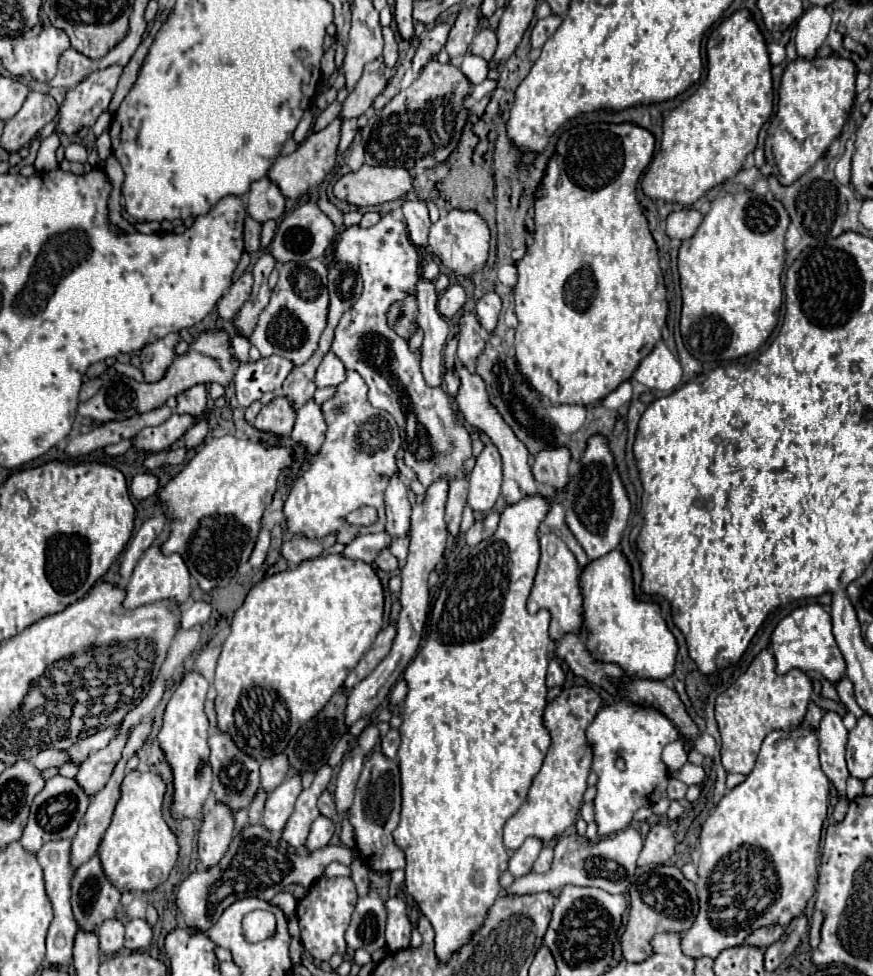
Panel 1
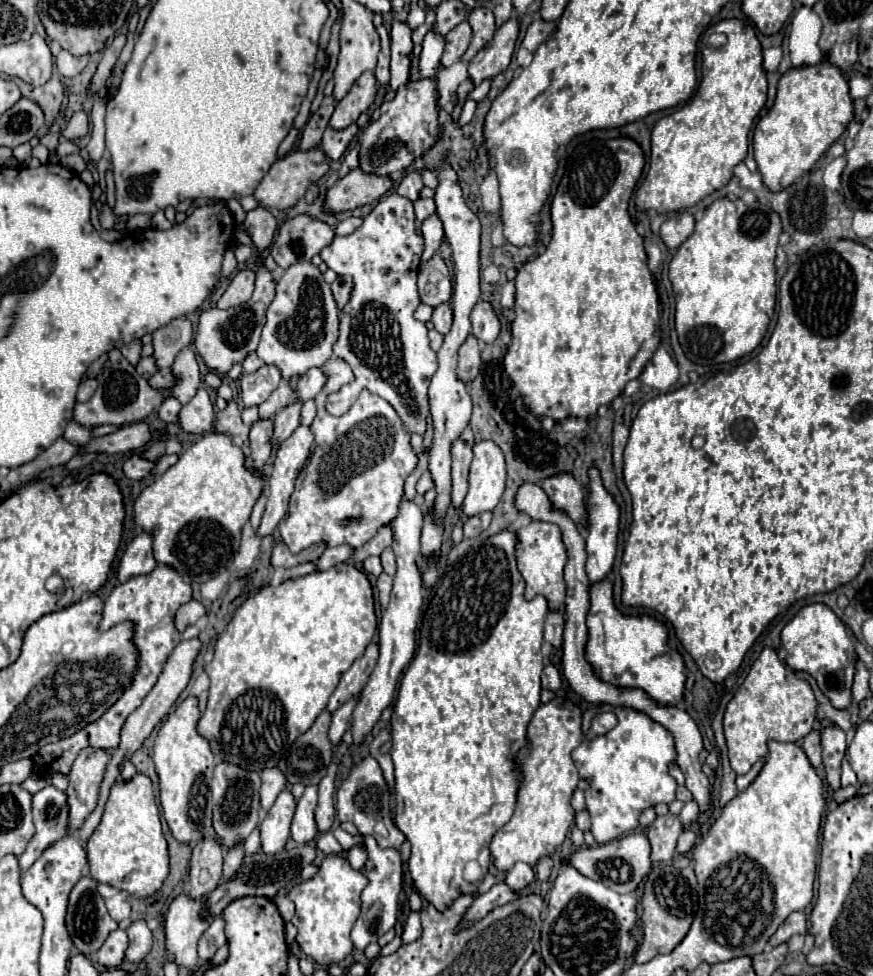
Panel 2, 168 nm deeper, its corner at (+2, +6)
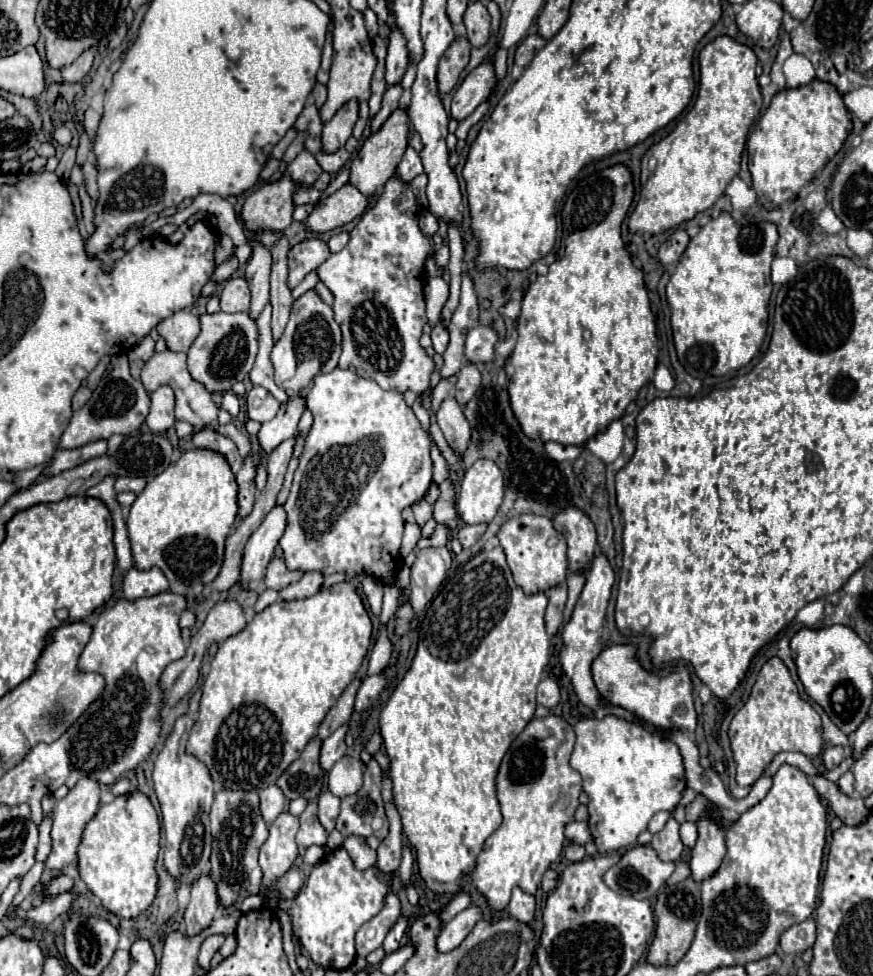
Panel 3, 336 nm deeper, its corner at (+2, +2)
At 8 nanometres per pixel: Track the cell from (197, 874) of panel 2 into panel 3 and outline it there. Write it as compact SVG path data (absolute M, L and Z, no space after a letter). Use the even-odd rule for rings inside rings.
M210 872L200 874L192 884L192 898L184 912L186 934L198 934L202 928L210 926L218 908L220 900L216 900L216 884L212 884Z

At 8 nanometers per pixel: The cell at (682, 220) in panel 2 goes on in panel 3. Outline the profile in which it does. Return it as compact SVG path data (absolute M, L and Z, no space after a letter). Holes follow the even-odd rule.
M682 228L674 230L674 232L662 242L662 246L660 246L660 250L658 250L658 260L660 260L664 266L676 264L676 262L680 260L682 252L684 252L686 246L688 246L688 240L690 240L690 236L688 236L686 230L682 230Z

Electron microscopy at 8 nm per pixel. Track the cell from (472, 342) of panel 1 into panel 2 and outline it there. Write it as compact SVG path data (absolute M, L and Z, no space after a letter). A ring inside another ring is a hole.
M470 336L462 348L460 348L460 360L458 360L458 370L456 376L464 384L472 382L480 372L480 346L474 336Z

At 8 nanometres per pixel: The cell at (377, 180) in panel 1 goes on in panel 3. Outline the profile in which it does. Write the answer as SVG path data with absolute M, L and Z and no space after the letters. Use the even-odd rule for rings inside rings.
M344 184L324 202L316 204L314 212L306 218L306 224L312 232L328 232L334 230L358 216L368 208L370 198L364 196L356 186Z

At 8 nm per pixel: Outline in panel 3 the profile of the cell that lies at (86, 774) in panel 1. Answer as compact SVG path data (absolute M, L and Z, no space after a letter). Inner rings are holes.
M78 780L76 786L56 804L54 808L54 826L52 826L52 852L46 860L46 866L50 870L62 870L66 868L70 862L76 860L76 852L82 840L82 832L86 828L86 824L92 820L92 816L96 816L100 806L100 784L96 784L96 780Z

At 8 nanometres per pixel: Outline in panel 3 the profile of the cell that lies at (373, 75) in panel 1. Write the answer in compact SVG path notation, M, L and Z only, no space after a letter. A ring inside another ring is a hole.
M350 100L344 104L336 116L324 124L322 132L322 146L326 152L334 152L346 144L346 140L352 136L352 128L358 120L358 100Z

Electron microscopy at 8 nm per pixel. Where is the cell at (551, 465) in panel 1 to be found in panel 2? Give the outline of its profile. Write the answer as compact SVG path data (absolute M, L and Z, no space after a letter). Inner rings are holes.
M568 474L552 476L552 480L544 480L542 490L550 498L554 510L562 510L580 528L588 526L588 510L586 510L584 492L572 476Z

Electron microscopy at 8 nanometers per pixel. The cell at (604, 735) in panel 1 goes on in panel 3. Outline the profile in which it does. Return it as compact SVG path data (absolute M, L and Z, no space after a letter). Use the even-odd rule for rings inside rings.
M606 716L602 720L598 718L582 718L576 726L576 746L570 758L570 766L580 772L584 780L584 792L590 796L588 812L590 812L590 832L594 838L594 844L600 854L624 850L636 844L636 838L642 830L646 830L650 818L660 812L668 810L672 812L682 796L682 790L686 788L684 780L684 766L680 750L674 742L660 738L646 728L626 722L616 716Z

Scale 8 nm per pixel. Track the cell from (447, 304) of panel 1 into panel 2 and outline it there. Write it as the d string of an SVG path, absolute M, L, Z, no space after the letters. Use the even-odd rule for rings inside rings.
M448 302L440 304L438 308L434 308L432 322L434 322L434 328L436 328L442 336L450 332L450 326L452 326L452 308L450 308Z

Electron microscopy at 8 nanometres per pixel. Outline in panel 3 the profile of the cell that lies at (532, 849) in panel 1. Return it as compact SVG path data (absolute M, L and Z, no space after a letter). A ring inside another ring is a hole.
M514 888L510 904L508 904L508 912L520 922L530 922L534 916L534 896L526 894L520 888Z

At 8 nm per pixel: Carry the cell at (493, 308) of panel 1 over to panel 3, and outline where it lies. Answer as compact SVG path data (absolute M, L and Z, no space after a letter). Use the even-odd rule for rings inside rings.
M476 324L472 332L466 336L466 360L480 364L480 362L490 362L494 360L494 344L498 342L498 334L492 326Z

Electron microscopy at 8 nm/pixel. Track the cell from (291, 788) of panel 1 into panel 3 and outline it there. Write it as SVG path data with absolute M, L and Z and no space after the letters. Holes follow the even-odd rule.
M282 812L270 824L270 836L260 848L260 868L264 872L264 888L276 890L276 880L290 870L298 856L294 836L298 832L298 818Z

